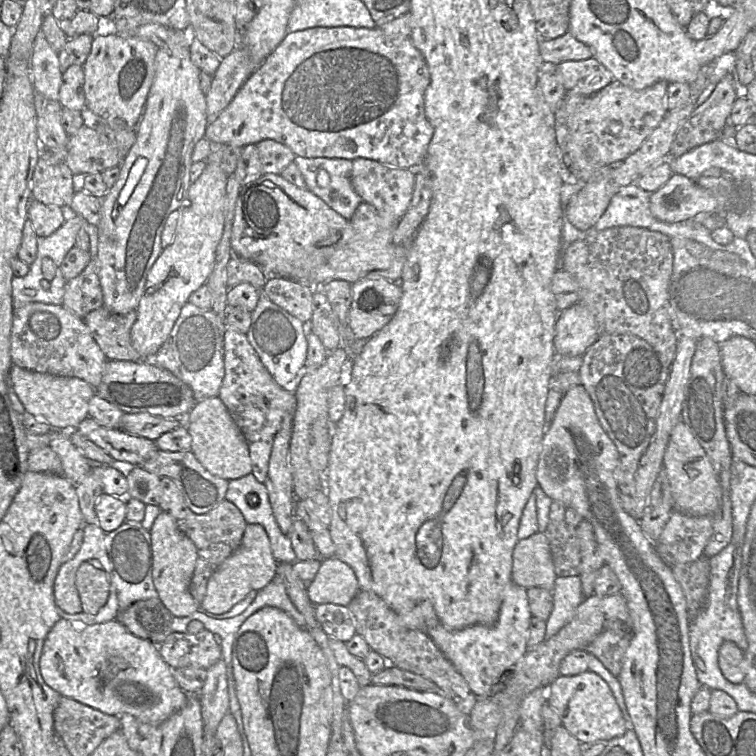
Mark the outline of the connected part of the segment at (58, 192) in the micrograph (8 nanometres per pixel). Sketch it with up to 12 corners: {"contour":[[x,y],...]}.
{"contour":[[40,154],[31,199],[69,208],[73,173]]}

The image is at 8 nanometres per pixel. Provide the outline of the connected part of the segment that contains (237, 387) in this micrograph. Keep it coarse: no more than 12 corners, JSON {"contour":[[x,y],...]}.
{"contour":[[226,325],[218,396],[264,483],[296,395],[245,333]]}

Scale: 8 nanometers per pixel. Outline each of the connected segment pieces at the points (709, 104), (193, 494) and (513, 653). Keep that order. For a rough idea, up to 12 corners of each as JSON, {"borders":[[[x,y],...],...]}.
{"borders":[[[727,73],[675,133],[668,157],[721,137],[737,82]],[[158,449],[142,466],[171,478],[186,505],[205,514],[225,498],[229,481],[189,451]],[[513,581],[497,620],[460,630],[418,603],[426,634],[478,698],[528,650],[532,614]]]}

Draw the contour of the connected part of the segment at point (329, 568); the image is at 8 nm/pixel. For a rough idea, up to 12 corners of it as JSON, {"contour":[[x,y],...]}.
{"contour":[[322,559],[306,588],[314,605],[348,606],[360,590],[352,567]]}

